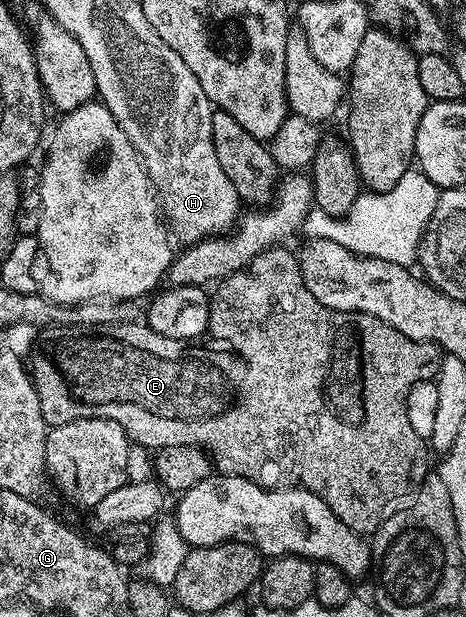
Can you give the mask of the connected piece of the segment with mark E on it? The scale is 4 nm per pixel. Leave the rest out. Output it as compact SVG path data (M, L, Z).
M283 245L270 247L253 257L249 265L245 265L240 271L234 271L216 286L219 288L211 295L209 325L202 341L161 337L161 333L157 333L143 321L103 323L99 327L48 326L36 338L35 346L29 354L31 383L37 389L37 397L41 401L43 420L51 427L78 419L108 419L121 425L121 429L135 445L144 443L151 449L181 445L202 448L210 456L218 474L236 475L264 489L300 486L304 491L311 491L323 498L333 509L333 513L337 513L337 517L345 521L345 525L349 525L349 529L367 537L380 530L385 520L395 514L400 504L414 496L424 477L429 474L428 440L420 437L414 432L413 425L409 425L409 389L413 389L413 385L417 385L417 381L422 379L434 380L439 374L439 363L445 352L435 343L413 341L413 337L405 337L405 333L399 333L397 329L393 329L393 325L369 313L334 311L321 305L321 301L317 301L317 297L313 297L313 293L309 293L309 289L303 284L303 274L299 272L296 252L286 249Z

